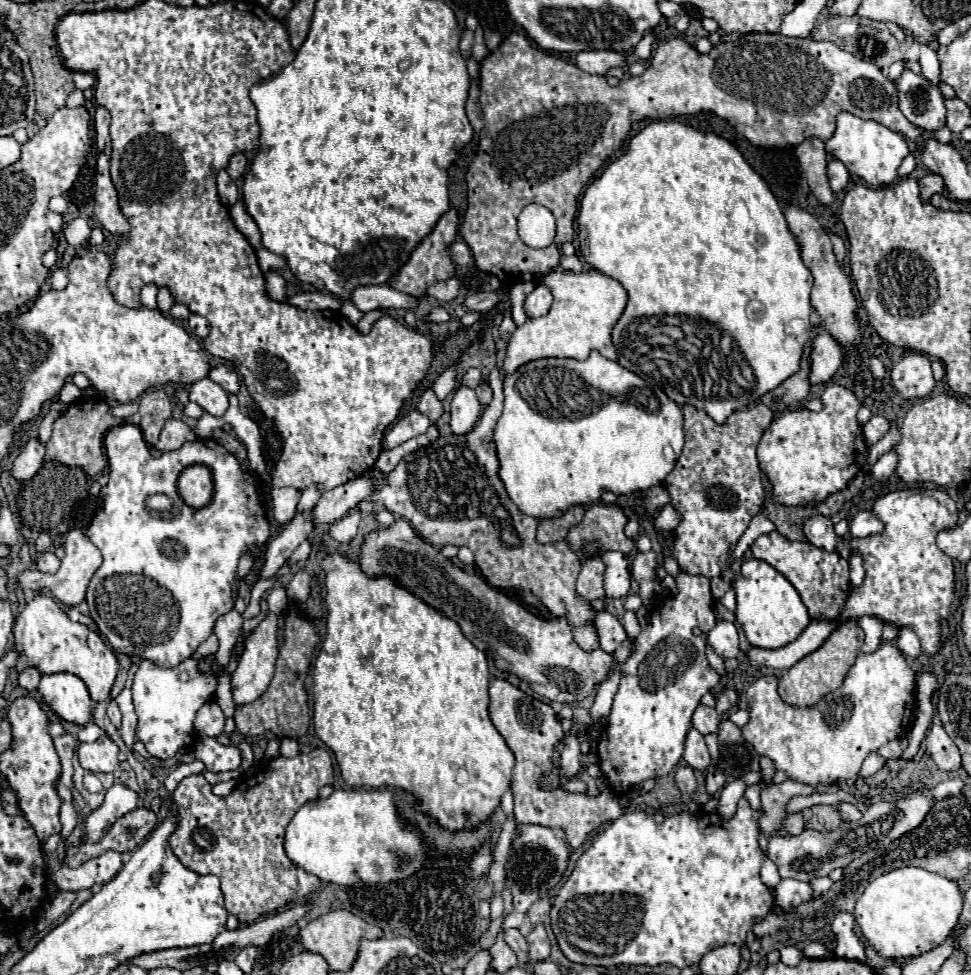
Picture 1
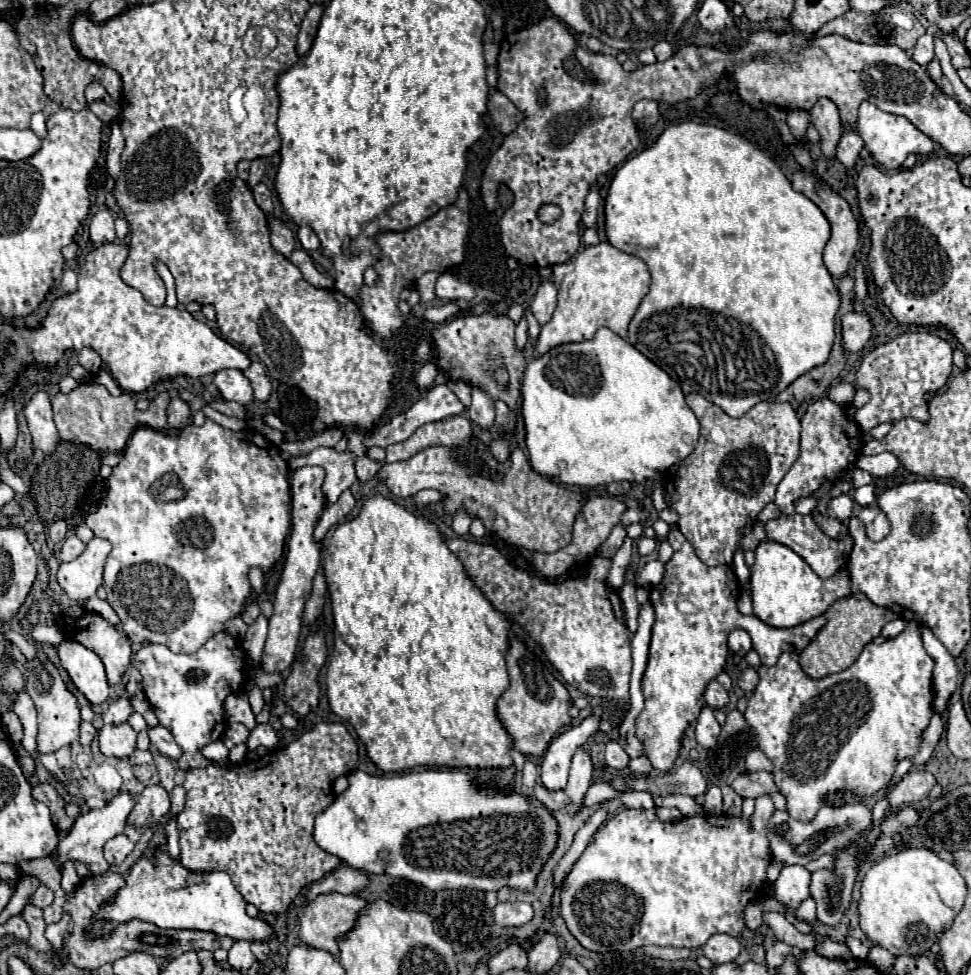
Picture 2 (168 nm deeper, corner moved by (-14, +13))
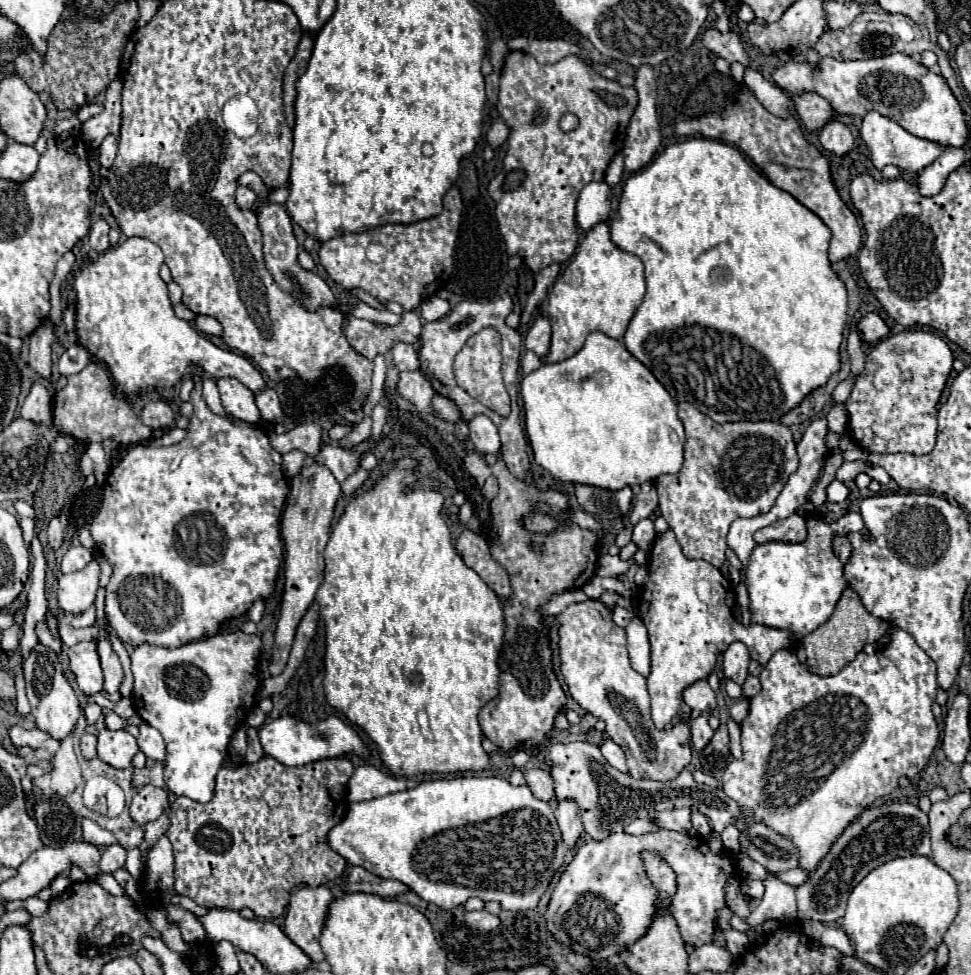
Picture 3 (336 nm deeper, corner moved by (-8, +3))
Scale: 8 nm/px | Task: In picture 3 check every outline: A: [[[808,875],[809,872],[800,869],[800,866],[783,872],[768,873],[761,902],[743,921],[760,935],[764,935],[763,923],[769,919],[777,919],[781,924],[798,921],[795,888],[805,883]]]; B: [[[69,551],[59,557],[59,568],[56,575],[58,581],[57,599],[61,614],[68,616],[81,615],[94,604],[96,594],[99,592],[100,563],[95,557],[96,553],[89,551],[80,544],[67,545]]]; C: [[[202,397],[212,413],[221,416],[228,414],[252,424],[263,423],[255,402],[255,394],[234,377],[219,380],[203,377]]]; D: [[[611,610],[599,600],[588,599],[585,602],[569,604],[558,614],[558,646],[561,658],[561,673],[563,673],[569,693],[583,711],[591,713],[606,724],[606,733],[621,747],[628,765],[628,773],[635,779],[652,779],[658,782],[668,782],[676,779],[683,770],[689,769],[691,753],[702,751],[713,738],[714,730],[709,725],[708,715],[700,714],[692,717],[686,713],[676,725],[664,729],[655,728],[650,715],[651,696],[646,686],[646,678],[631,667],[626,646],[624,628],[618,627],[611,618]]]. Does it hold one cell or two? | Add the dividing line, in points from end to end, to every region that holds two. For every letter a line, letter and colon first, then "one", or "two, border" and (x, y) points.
A: two, border (770, 873), (782, 881), (794, 888)
B: two, border (95, 557), (78, 570), (59, 573)
C: two, border (216, 380), (221, 405), (227, 413)
D: two, border (691, 716), (689, 722), (689, 741), (693, 751)

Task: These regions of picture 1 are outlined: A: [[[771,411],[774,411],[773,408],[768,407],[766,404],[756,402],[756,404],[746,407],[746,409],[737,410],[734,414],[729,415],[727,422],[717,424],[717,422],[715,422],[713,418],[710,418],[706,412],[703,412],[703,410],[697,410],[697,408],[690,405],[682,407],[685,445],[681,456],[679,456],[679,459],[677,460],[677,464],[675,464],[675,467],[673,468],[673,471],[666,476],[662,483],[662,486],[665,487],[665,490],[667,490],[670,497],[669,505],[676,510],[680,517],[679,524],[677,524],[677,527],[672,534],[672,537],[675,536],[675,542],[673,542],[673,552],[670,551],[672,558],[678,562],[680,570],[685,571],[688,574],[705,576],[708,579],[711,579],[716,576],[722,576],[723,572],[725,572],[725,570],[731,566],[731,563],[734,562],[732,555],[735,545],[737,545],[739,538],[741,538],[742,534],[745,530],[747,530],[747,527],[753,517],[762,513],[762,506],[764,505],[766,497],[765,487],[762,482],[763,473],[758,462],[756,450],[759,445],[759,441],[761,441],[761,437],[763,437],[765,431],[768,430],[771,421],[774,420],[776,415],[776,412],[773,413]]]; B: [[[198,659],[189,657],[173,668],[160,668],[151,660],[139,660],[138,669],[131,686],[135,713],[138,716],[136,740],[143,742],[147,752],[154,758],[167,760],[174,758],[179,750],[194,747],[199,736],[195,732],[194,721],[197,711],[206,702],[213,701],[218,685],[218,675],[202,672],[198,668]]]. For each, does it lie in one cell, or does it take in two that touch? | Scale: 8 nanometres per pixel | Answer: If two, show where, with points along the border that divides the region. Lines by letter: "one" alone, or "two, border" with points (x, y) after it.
A: one
B: one

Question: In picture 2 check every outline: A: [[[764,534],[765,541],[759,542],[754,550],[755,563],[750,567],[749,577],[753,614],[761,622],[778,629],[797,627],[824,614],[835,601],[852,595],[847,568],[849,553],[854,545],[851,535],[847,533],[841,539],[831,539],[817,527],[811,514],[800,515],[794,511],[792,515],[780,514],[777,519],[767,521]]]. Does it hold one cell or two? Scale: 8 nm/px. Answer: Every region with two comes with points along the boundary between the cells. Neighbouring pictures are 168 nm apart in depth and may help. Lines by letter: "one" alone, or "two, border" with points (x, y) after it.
A: two, border (765, 541), (780, 542), (788, 546), (821, 578), (828, 578), (838, 570), (847, 569)

